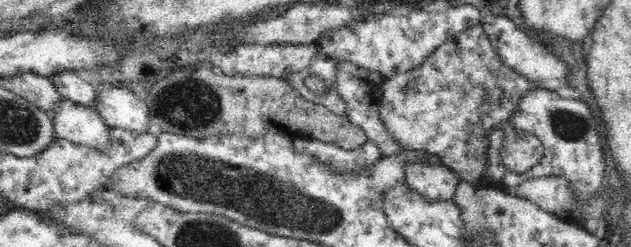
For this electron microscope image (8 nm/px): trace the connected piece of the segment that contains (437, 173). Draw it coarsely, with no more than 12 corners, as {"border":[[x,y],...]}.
{"border":[[449,167],[407,168],[405,184],[428,203],[454,199],[460,180]]}

